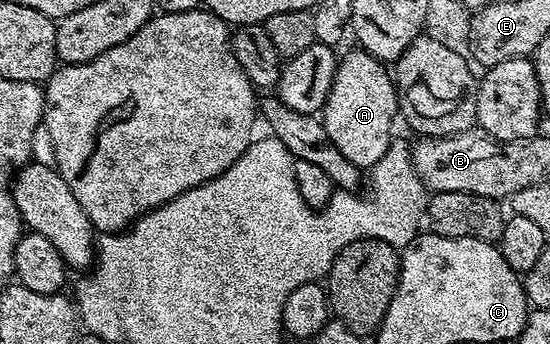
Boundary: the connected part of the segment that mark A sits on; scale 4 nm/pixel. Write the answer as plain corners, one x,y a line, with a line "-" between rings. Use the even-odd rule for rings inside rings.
362,50
354,51
347,52
344,56
342,53
338,57
333,84
321,109
321,119
325,134
329,134
333,146
337,146
337,150
341,150
341,154
345,154
345,158
349,158
349,162
353,162
360,170
370,170
377,162
381,162
385,150
389,150
391,145
395,120
397,124
399,94
395,91
395,81
384,61
373,58

